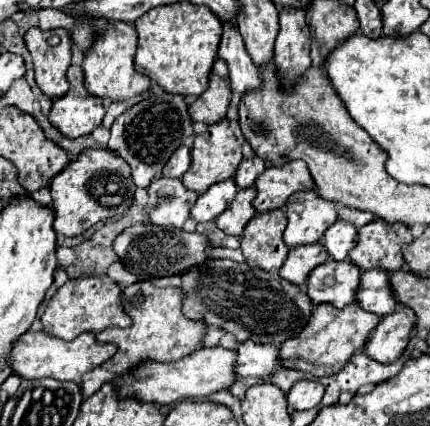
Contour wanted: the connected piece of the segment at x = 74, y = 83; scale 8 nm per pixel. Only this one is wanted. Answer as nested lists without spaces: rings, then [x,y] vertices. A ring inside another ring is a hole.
[[[80,66],[68,68],[68,84],[68,94],[54,100],[48,118],[66,138],[80,138],[102,124],[106,110],[102,106],[102,98],[88,94],[84,88],[84,74]]]

